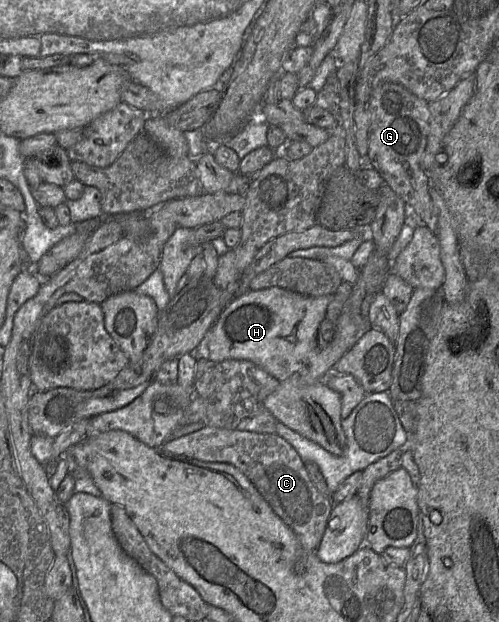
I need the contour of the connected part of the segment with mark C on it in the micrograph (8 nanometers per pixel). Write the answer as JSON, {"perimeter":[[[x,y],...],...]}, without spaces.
{"perimeter":[[[205,424],[200,430],[165,443],[163,450],[203,462],[232,464],[253,483],[274,512],[294,531],[305,552],[315,552],[322,541],[334,503],[318,491],[297,451],[278,434]]]}

